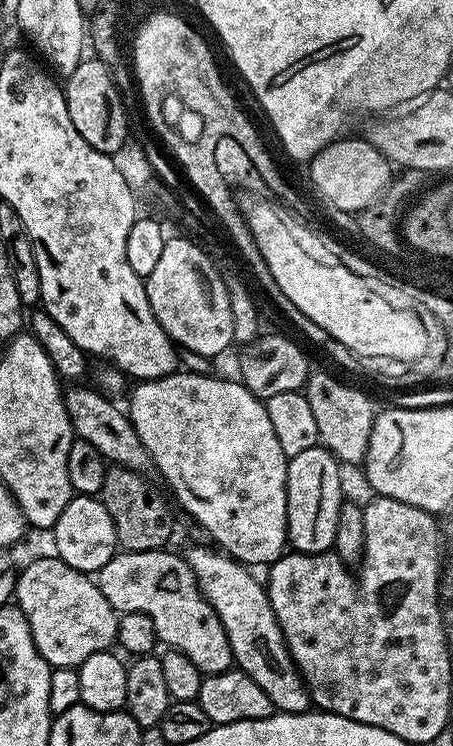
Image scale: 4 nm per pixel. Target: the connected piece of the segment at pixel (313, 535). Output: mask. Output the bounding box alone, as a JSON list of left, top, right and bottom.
[288,446,342,552]

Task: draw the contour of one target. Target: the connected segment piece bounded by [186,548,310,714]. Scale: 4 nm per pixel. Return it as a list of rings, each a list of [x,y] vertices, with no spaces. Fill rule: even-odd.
[[[192,548],[186,552],[186,559],[192,567],[192,573],[196,575],[196,584],[200,591],[220,615],[220,621],[228,631],[235,667],[254,682],[258,682],[258,686],[262,686],[262,694],[270,698],[277,713],[297,714],[309,711],[308,685],[288,651],[288,641],[284,639],[284,632],[276,620],[265,585],[261,581],[259,584],[248,573],[251,571],[239,561],[216,552]]]

